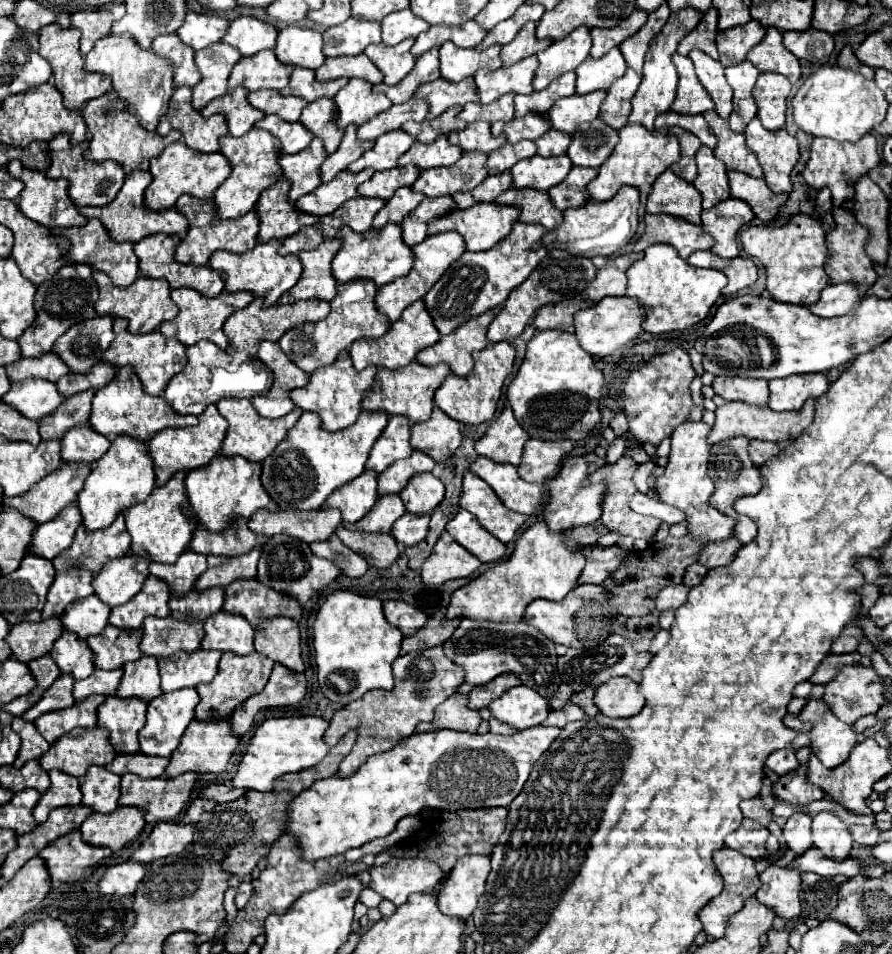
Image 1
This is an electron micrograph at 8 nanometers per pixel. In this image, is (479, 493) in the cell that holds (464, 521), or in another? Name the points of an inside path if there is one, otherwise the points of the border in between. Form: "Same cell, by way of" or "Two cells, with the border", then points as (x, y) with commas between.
Two cells, with the border (460, 508), (472, 513), (491, 535), (494, 535), (505, 544)

